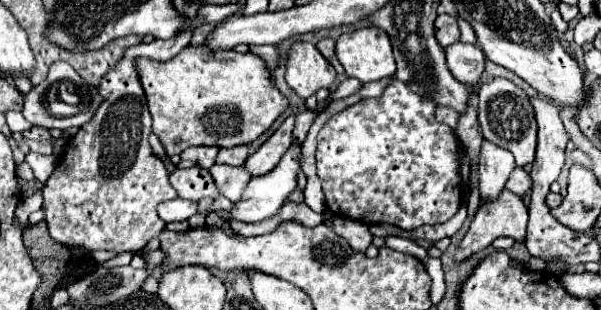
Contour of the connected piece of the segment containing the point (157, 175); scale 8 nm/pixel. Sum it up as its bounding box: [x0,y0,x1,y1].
[44,33,192,253]

